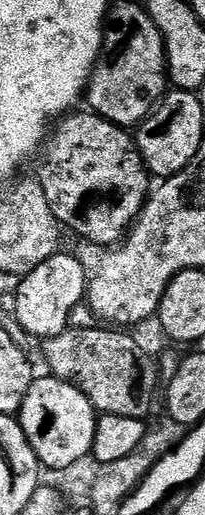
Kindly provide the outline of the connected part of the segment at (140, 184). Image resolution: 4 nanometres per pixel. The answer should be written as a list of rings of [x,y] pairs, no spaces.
[[[73,111],[55,122],[55,132],[47,138],[42,149],[44,162],[40,165],[38,180],[51,210],[67,232],[69,229],[70,232],[85,237],[94,245],[92,247],[112,247],[125,240],[126,234],[144,208],[144,203],[150,196],[150,174],[144,167],[140,150],[136,148],[133,134],[129,130],[102,119],[97,113],[80,112]]]

